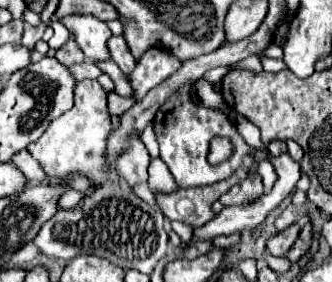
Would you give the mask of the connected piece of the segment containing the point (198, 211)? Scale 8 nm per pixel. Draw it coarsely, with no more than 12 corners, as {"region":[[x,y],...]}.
{"region":[[245,157],[231,177],[202,187],[157,193],[169,221],[209,223],[211,205],[243,181],[253,165]]}

